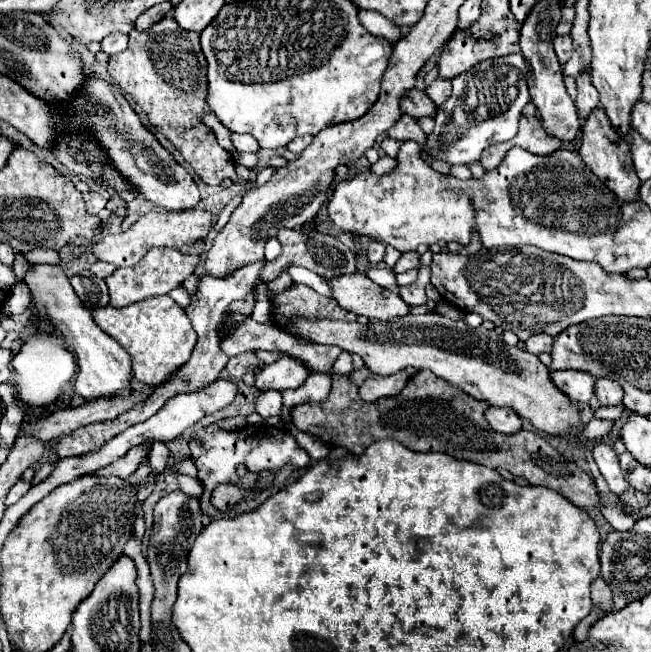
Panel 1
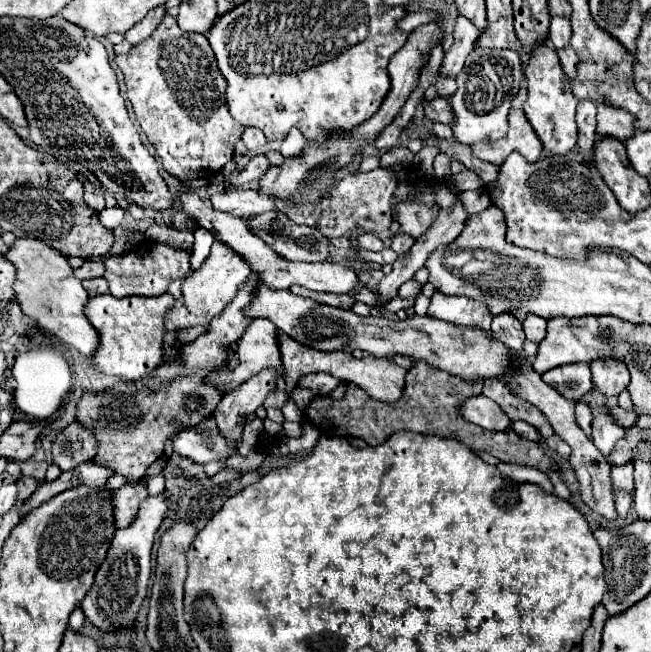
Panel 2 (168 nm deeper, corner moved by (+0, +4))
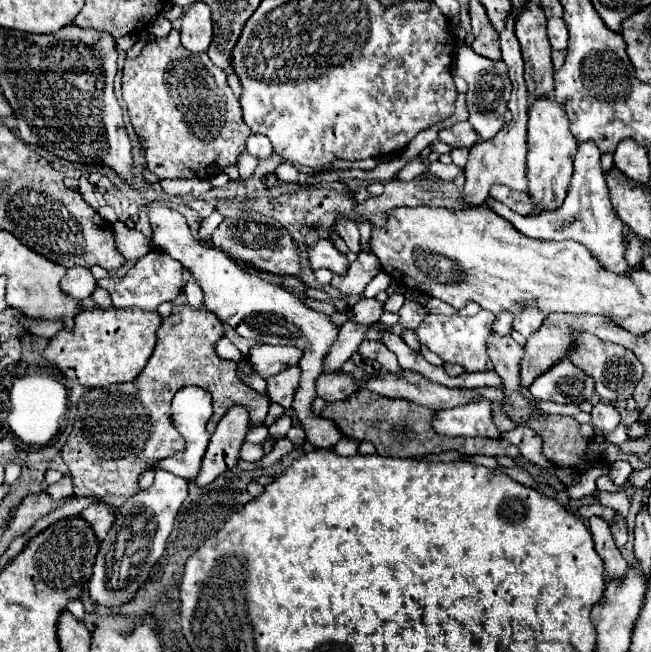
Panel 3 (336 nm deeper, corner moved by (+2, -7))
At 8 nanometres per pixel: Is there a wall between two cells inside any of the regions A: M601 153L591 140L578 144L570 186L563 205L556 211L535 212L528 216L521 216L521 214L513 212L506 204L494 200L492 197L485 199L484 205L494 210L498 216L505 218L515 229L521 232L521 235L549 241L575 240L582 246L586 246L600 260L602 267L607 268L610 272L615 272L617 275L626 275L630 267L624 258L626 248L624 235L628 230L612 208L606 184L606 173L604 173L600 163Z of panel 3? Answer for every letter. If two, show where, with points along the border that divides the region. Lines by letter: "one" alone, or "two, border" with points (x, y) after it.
A: one

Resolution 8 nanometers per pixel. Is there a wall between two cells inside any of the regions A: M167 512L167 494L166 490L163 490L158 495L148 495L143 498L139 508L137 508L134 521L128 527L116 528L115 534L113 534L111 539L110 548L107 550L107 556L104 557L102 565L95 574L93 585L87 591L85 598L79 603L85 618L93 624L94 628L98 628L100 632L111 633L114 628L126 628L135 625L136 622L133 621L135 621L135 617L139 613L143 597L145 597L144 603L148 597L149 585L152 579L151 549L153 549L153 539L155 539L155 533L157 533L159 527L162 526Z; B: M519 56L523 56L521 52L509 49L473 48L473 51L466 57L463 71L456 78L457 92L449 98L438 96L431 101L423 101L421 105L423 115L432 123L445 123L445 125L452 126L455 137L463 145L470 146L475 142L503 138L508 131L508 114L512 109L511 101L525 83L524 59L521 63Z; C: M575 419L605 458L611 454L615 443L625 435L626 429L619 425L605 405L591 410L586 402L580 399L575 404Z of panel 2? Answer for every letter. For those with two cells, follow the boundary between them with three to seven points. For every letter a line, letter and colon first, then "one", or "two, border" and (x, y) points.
A: one
B: two, border (448, 98), (454, 115), (452, 125)
C: two, border (592, 410), (591, 424), (592, 438)

